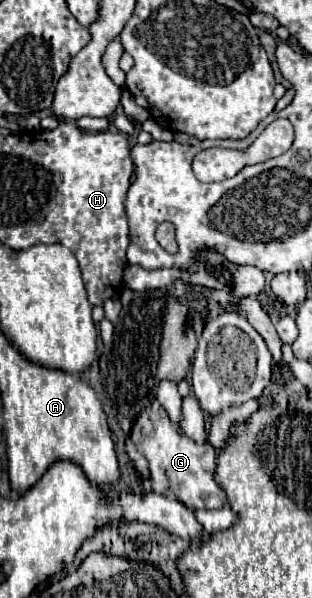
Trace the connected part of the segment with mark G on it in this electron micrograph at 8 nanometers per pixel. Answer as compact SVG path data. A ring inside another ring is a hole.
M152 402L150 410L140 414L140 418L134 422L130 438L136 446L136 450L148 460L150 476L142 478L138 472L138 480L144 492L156 492L164 494L168 498L176 498L184 502L190 510L200 508L222 508L226 504L226 492L216 484L214 470L216 470L216 450L206 444L200 446L192 442L188 436L178 434L166 414L166 410L156 402Z

